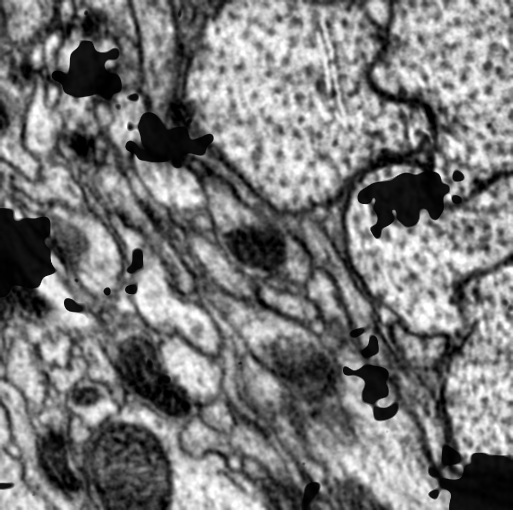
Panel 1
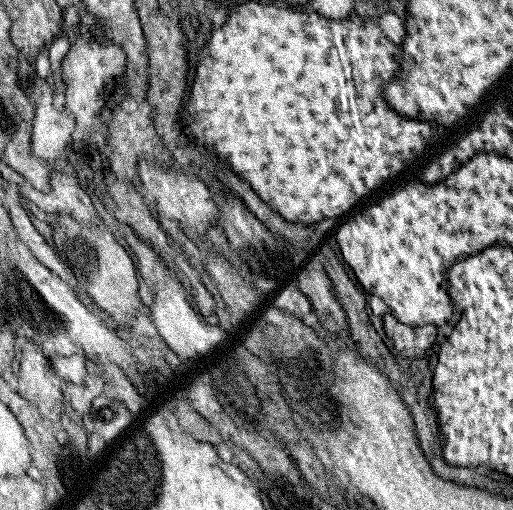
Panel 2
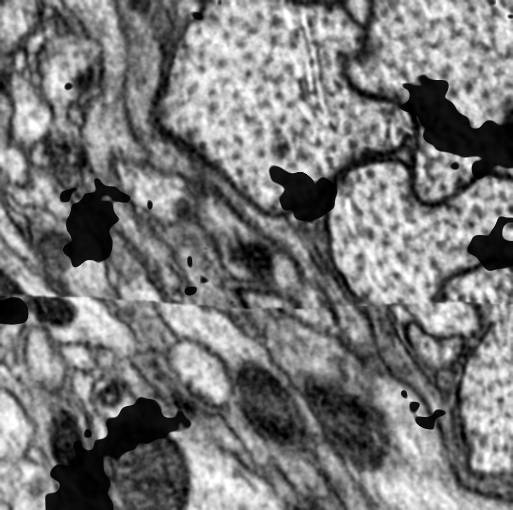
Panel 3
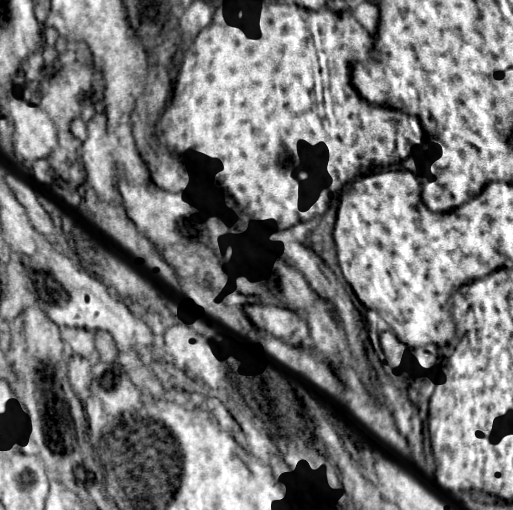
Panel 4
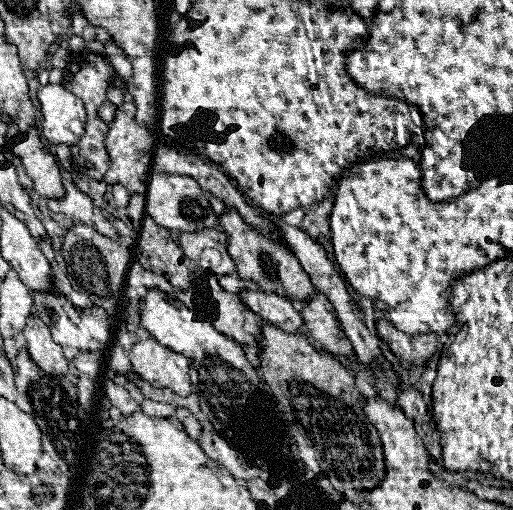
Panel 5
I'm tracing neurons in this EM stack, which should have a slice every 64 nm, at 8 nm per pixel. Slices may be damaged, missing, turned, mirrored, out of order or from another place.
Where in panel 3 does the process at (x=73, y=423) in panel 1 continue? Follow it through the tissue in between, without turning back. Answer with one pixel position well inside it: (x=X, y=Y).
(x=101, y=432)

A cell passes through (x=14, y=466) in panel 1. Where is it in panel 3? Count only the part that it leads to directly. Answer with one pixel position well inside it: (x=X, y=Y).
(x=30, y=490)

